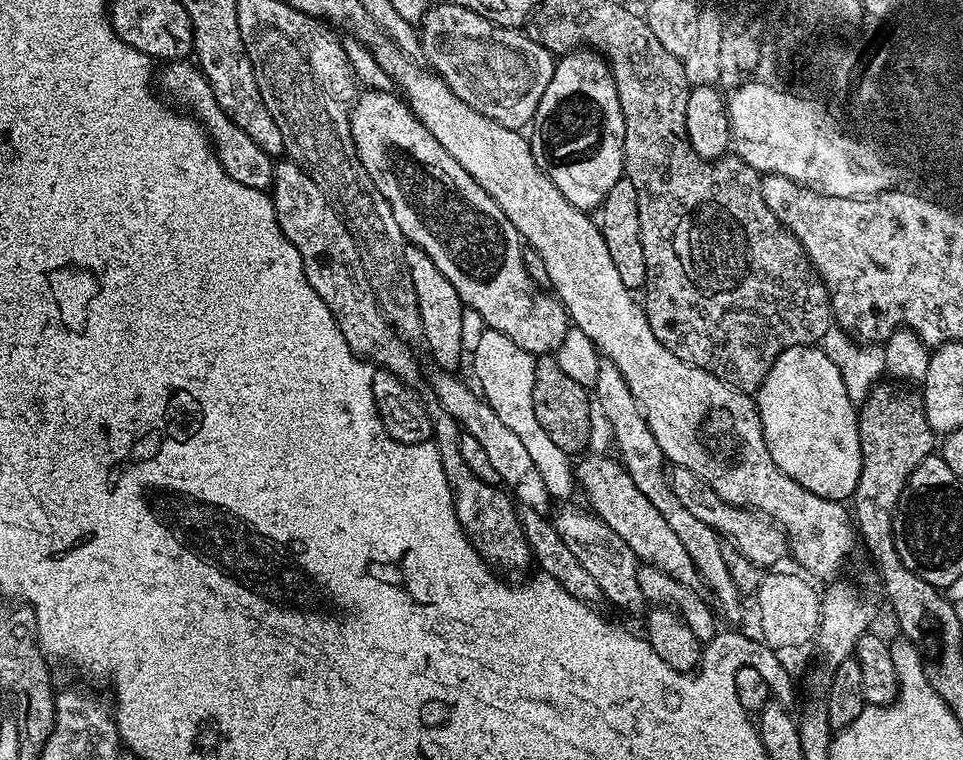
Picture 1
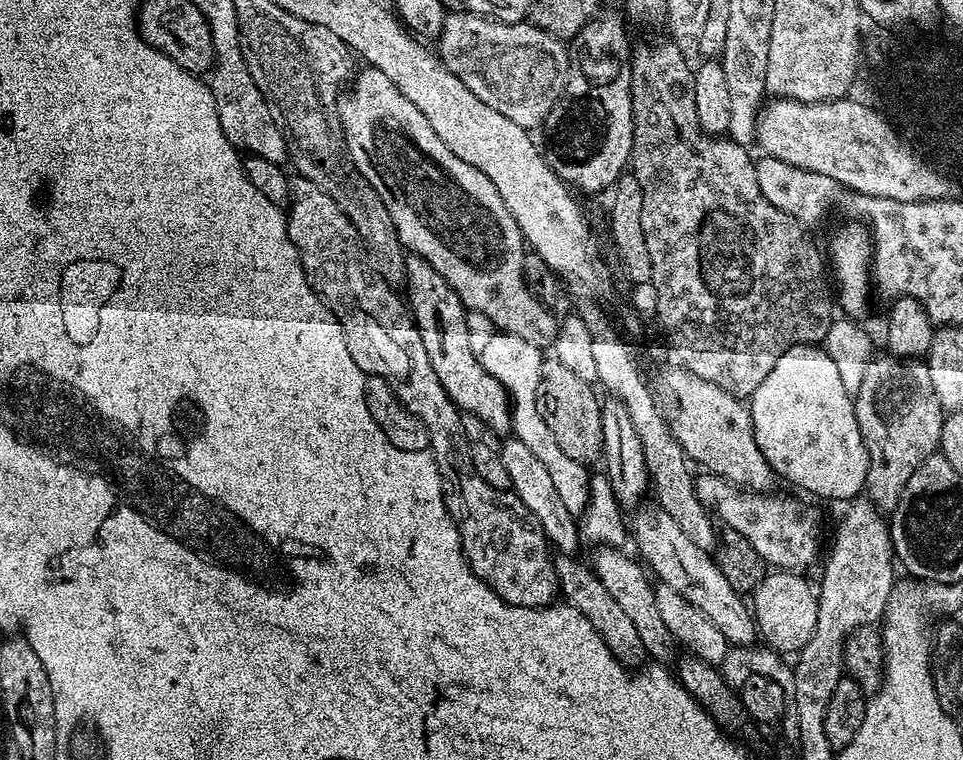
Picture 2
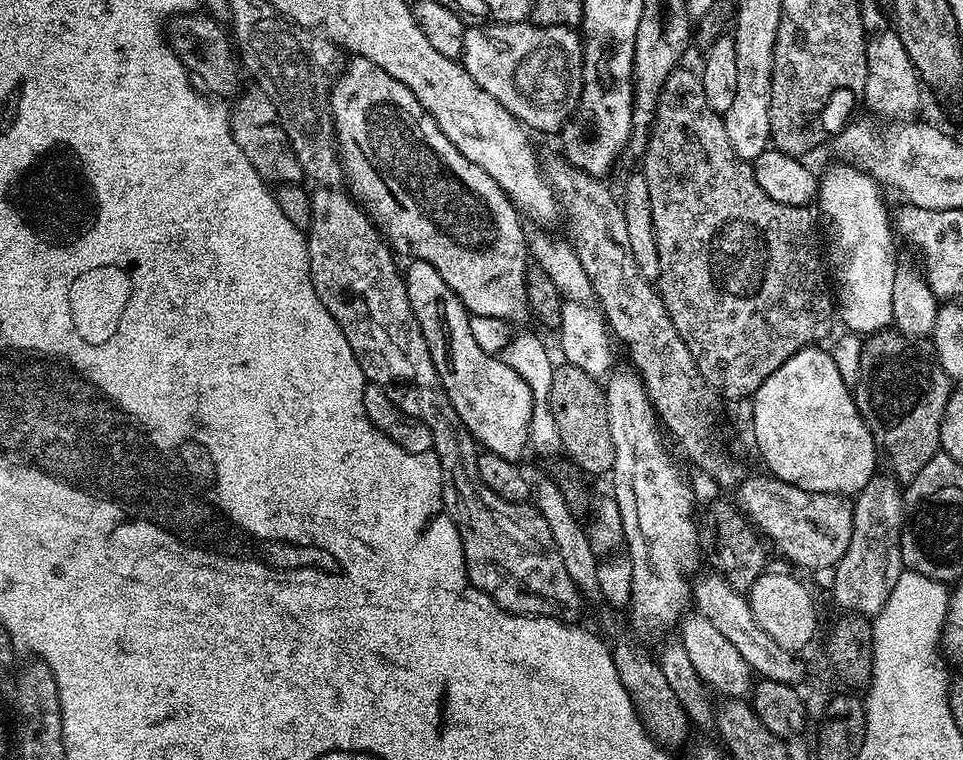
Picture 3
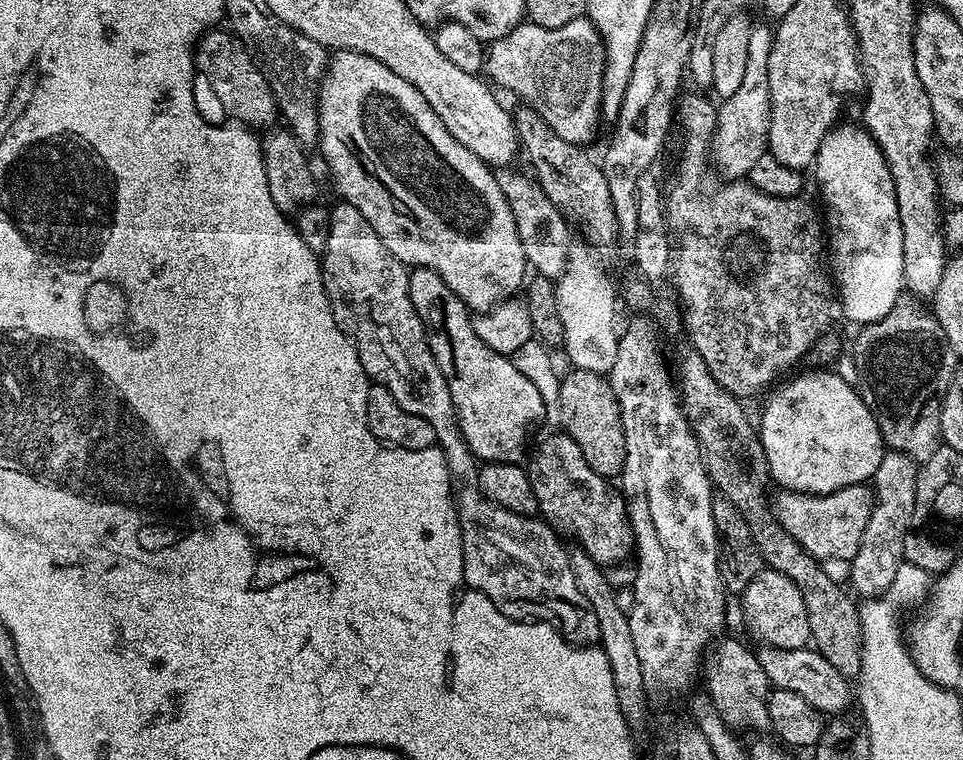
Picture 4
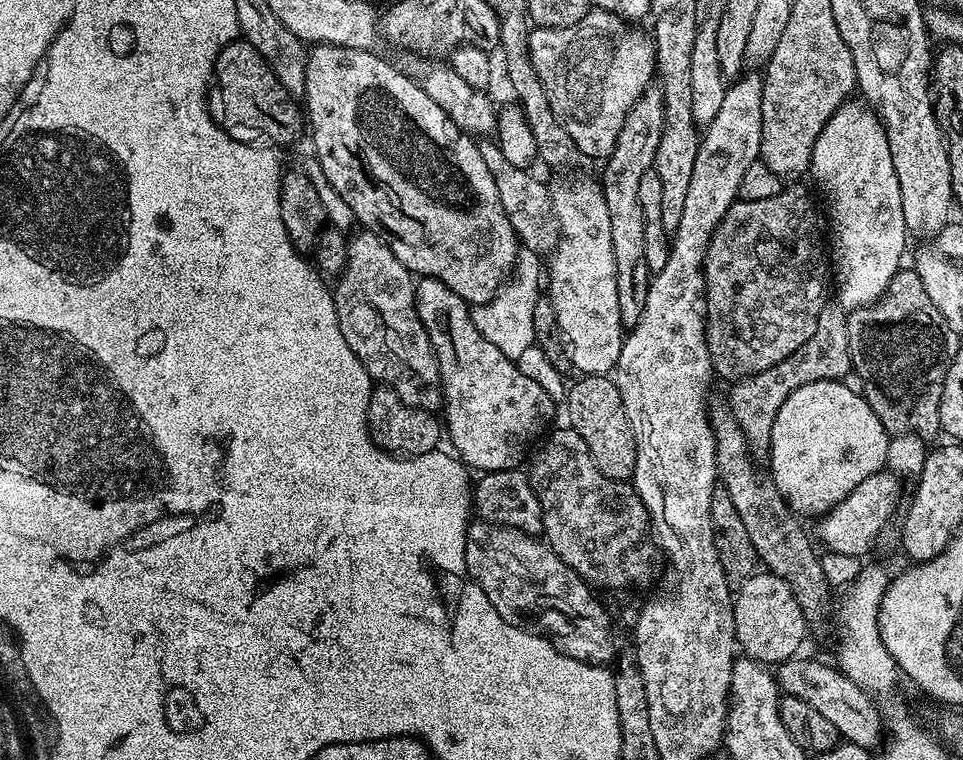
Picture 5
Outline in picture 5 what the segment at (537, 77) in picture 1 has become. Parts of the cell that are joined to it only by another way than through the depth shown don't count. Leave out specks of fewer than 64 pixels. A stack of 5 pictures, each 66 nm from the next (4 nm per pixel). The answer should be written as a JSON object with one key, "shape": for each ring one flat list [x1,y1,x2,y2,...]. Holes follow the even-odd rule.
{"shape":[[593,10,586,14,586,18,582,18,582,22,574,22,574,26,566,26,565,28,533,27,528,34,528,59,531,60,534,70,542,82,542,86,546,90,546,98,550,98,550,110,554,110,554,114,561,126,566,130,566,134,570,134,570,138,574,138,581,157,588,158,588,156,593,156,597,162,603,161,614,150,618,134,628,117,628,111,636,105,645,88,653,83,654,73,657,71,656,45,653,37,649,33,647,36,644,32,631,32,628,28,631,27,629,27,626,21,620,16,613,14,613,12]]}

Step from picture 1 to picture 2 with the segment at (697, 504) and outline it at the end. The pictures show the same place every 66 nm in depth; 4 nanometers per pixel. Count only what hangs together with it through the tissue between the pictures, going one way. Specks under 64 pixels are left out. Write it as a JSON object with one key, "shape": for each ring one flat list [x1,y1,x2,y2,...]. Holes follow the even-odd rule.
{"shape":[[707,470,701,471,694,480,698,502,709,510,716,508,715,515,725,521,764,559,765,565,776,570,804,570,816,560,816,528,804,517,800,504,788,496,771,496,768,490,749,490,739,484,730,484]]}

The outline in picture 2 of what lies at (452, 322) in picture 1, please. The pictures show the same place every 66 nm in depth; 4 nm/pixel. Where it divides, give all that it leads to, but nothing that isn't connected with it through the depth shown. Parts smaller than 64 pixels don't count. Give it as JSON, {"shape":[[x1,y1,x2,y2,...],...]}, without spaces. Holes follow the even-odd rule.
{"shape":[[409,255,405,259,404,275,408,288,406,303,422,334,422,346,426,346,426,354,430,354,430,366,434,366,434,374,438,374,438,382,442,382,446,394,450,394,461,413,481,420,492,432,506,431,514,423,508,391,494,374,486,374,479,355,470,350,470,334,466,334,468,312,458,294,421,256]]}

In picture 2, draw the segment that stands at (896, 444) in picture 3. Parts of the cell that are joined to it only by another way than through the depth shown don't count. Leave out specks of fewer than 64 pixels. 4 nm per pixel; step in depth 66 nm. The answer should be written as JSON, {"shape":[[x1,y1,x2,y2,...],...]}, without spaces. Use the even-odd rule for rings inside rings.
{"shape":[[891,354,873,355,871,362,866,366,866,374,862,374,862,386,858,386,858,390,854,394,854,403,856,406,856,417,858,418,858,430,864,439,864,445,868,451,868,473,866,474,866,496,871,500,881,512,891,514,896,511,902,490,906,486,906,482,910,482,910,474,914,474,914,470,918,470,918,466,928,456,937,455,940,447,940,435,942,434,942,426,944,425,945,413,940,407,938,398,934,394,934,382,930,382,930,370,927,363,920,358,901,358]]}

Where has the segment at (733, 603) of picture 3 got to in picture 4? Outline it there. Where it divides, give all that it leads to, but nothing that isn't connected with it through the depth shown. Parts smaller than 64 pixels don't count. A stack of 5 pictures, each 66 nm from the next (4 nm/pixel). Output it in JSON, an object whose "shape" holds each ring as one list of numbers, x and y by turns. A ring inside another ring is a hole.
{"shape":[[805,646,802,648,769,648,761,647,756,652,756,658,762,670,766,670,766,678,772,688,790,690,790,694,799,694,806,698,810,706,814,706,822,714,844,714,848,707,853,707,854,692,848,689,849,681,822,658,815,647]]}

